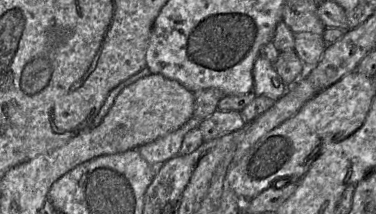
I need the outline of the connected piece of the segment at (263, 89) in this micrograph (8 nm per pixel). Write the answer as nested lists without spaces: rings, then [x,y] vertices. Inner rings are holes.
[[[259,56],[253,66],[253,92],[256,96],[280,99],[288,87],[276,72],[274,64]]]

